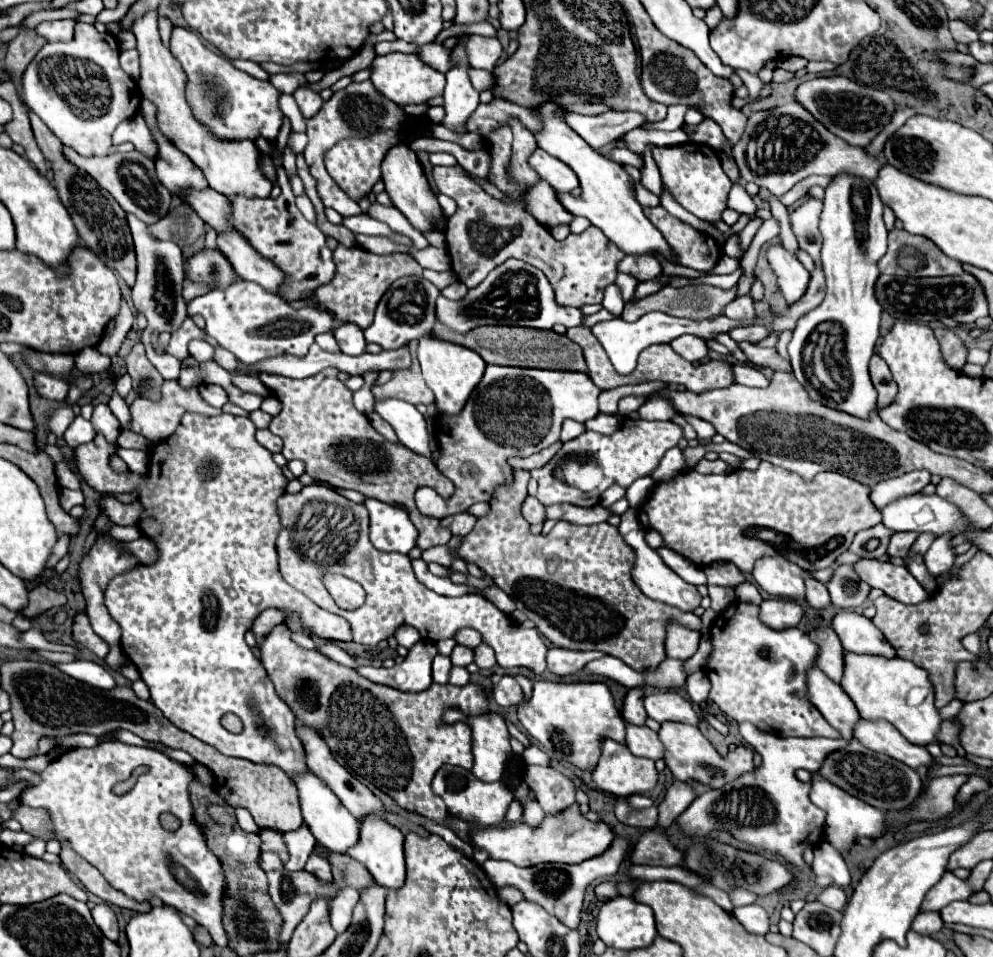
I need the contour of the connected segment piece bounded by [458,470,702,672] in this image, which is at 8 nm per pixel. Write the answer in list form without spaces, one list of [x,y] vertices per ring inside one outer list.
[[[514,470],[512,488],[502,486],[494,492],[494,498],[490,502],[492,512],[476,522],[474,530],[462,540],[458,554],[460,558],[478,564],[516,602],[518,610],[528,614],[528,620],[536,624],[542,636],[546,636],[552,644],[568,650],[602,650],[624,660],[630,668],[642,672],[654,670],[666,658],[664,638],[668,624],[700,630],[702,620],[694,612],[680,612],[678,608],[650,600],[640,592],[640,588],[636,588],[636,582],[632,580],[632,564],[636,560],[636,552],[632,552],[632,546],[624,542],[616,526],[608,522],[572,525],[561,520],[555,524],[550,534],[530,534],[528,522],[520,512],[520,504],[524,502],[524,496],[528,496],[528,480],[530,472]]]

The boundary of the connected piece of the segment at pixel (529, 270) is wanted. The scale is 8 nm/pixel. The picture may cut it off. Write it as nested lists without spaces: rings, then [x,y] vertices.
[[[508,260],[500,266],[496,266],[482,284],[476,288],[470,288],[464,298],[460,300],[448,300],[444,296],[438,296],[436,300],[438,308],[438,320],[454,330],[454,332],[470,332],[478,326],[530,326],[548,330],[554,324],[580,326],[582,312],[578,308],[564,308],[556,304],[556,294],[552,292],[552,286],[548,284],[544,272],[538,268],[524,264],[522,260]]]

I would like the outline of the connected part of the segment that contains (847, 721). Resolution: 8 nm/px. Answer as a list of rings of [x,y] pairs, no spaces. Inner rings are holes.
[[[818,668],[808,672],[808,700],[822,712],[828,724],[840,732],[844,740],[854,736],[854,726],[860,720],[856,704],[852,704],[852,698],[844,692],[844,688],[840,688],[840,684],[828,680],[828,676],[824,676],[824,672]]]

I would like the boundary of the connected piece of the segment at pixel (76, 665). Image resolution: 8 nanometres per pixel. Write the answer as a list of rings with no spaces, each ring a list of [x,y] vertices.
[[[76,660],[72,664],[54,664],[54,666],[60,668],[60,672],[64,672],[80,682],[86,682],[90,686],[102,688],[102,690],[112,690],[116,686],[116,680],[108,672],[106,666],[90,662],[90,660]]]

